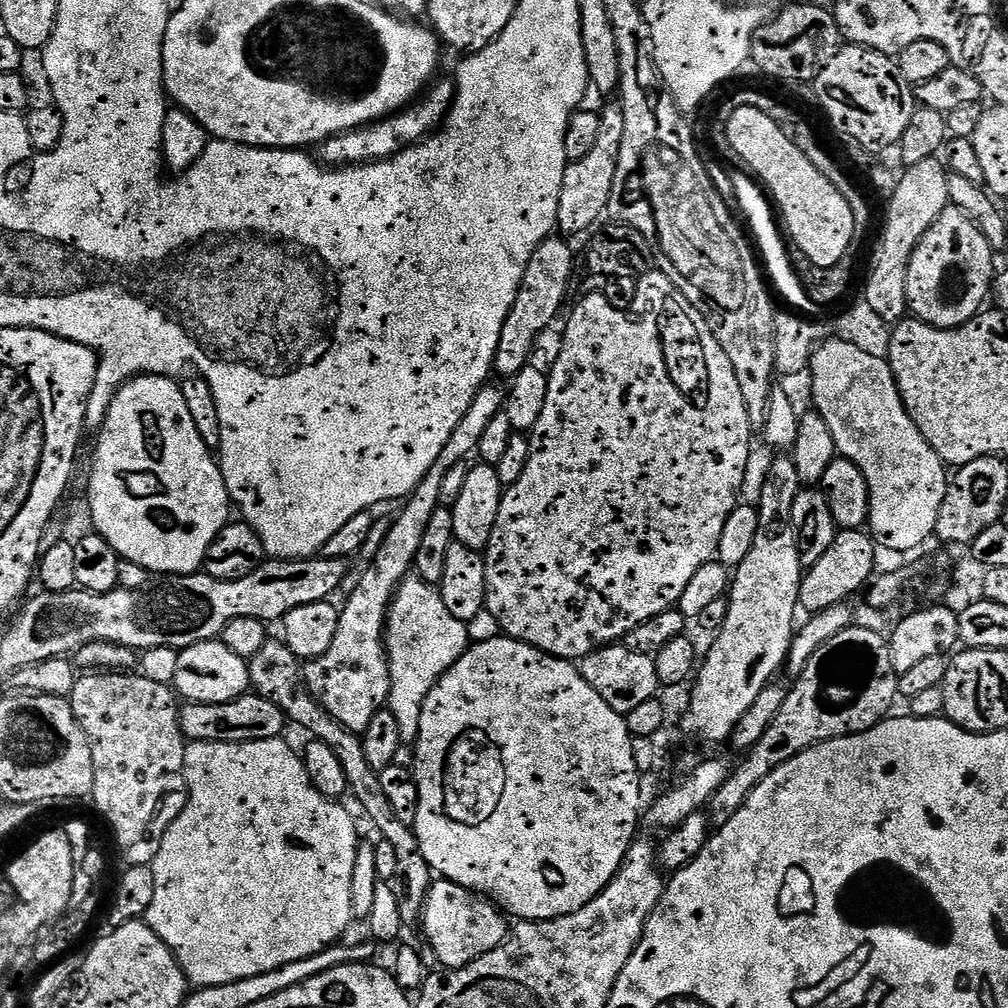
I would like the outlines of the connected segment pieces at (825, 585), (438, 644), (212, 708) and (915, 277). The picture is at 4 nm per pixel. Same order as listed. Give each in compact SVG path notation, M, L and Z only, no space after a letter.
M859 528L837 531L834 542L830 542L830 550L826 550L826 554L818 558L818 562L807 565L803 573L800 582L800 608L808 611L808 614L815 614L834 604L845 603L847 596L854 595L860 587L863 589L873 579L877 571L876 552L878 553L878 545L867 531Z
M409 578L397 588L386 625L388 665L392 674L392 693L388 696L387 707L400 727L401 741L408 746L415 745L420 736L420 711L424 699L470 647L469 625L446 610L446 602L442 602L433 585L431 588L424 581L427 579L418 579L422 580Z
M245 694L229 704L185 703L180 708L180 729L188 742L226 742L245 744L255 740L274 740L285 735L284 711L261 694Z
M955 206L944 208L934 226L930 226L930 230L926 230L926 234L918 242L908 263L908 301L911 315L935 328L962 327L985 307L984 299L987 296L989 299L990 289L994 284L992 256L994 250L975 220L961 208Z

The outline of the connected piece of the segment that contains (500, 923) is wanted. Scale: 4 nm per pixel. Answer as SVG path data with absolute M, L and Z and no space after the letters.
M436 882L431 887L431 893L427 899L426 911L422 916L424 922L424 932L428 935L428 944L432 947L432 952L448 967L448 970L465 968L468 964L474 963L478 958L482 958L487 952L493 952L499 944L503 944L510 935L510 924L505 913L491 900L463 888L460 884L451 882Z

